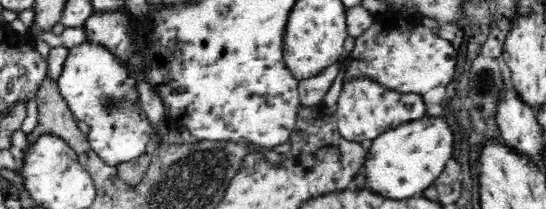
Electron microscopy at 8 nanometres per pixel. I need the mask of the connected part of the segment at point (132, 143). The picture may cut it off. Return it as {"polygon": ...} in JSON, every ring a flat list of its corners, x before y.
{"polygon":[[85,40,68,48,57,84,76,120,83,120,90,126,86,134,90,150,96,152,103,162,119,166,146,153,150,129,139,101,136,79,107,47]]}

